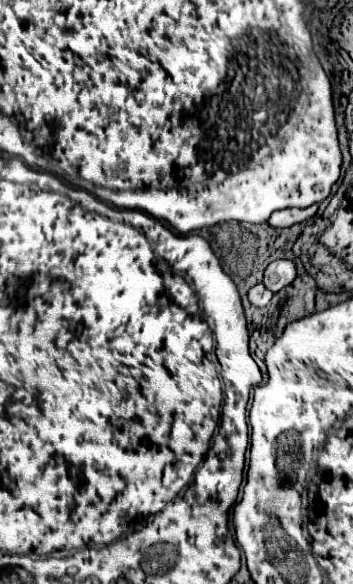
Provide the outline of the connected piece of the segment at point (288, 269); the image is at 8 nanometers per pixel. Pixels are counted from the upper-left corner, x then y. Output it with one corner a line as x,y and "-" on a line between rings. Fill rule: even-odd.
275,260
275,262
271,262
267,266
265,276
263,276
263,284
271,292
279,292
281,288
289,286
295,276
297,276
297,272
295,272
295,264
293,262
289,262
289,260

